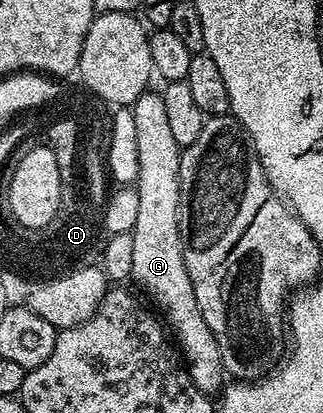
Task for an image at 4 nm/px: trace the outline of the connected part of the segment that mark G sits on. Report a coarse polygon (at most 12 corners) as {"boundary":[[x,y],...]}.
{"boundary":[[160,93],[133,102],[139,217],[131,279],[149,294],[191,381],[227,372],[185,264],[183,149]]}

